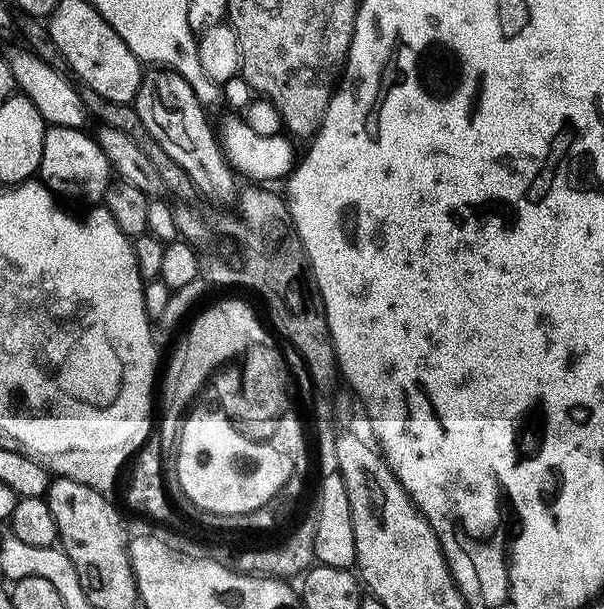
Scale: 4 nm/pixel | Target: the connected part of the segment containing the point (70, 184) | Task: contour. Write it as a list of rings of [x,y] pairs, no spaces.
[[[50,127],[40,154],[37,178],[56,196],[80,194],[81,197],[95,202],[91,204],[99,204],[106,199],[107,191],[113,185],[113,171],[98,143],[87,134],[83,130],[69,127]]]

